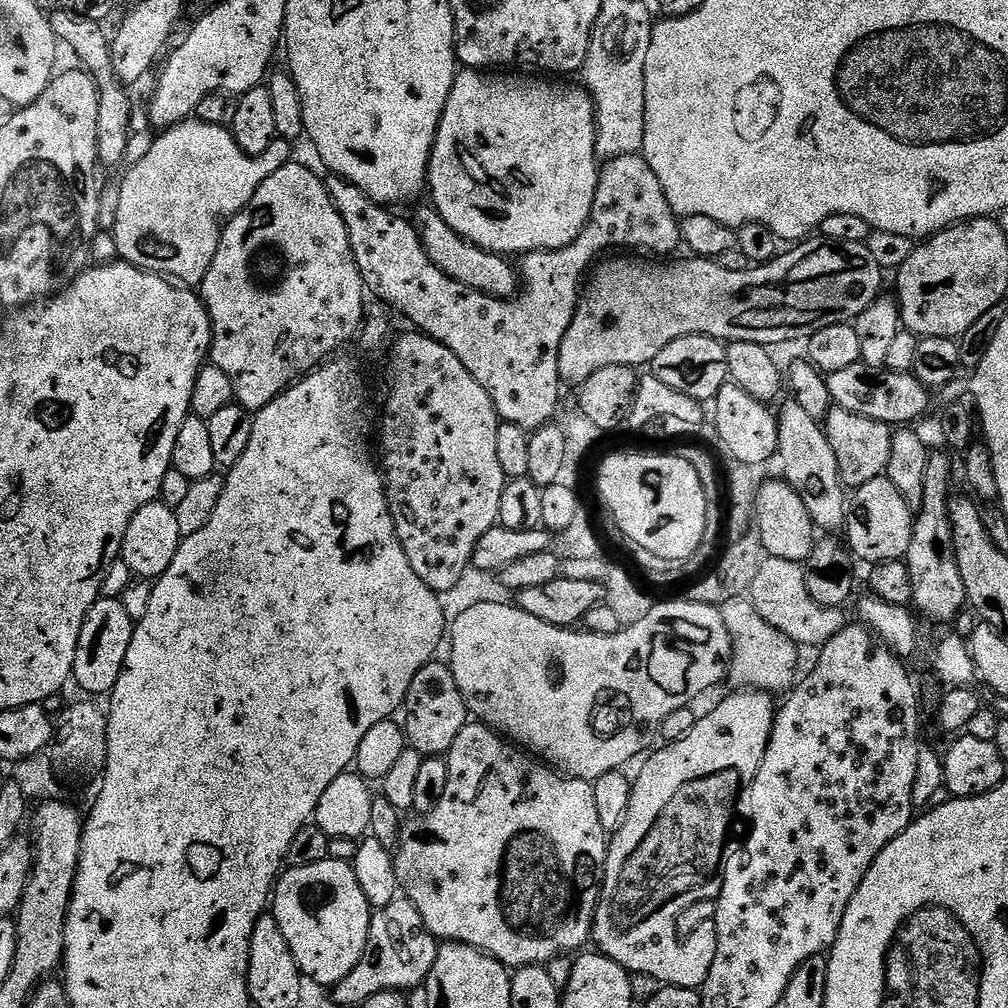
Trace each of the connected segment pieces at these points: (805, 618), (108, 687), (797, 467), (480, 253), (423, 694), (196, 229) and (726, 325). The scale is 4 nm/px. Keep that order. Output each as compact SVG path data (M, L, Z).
M767 557L762 564L762 569L758 570L758 575L754 578L748 596L766 622L775 629L781 630L802 648L806 646L823 647L826 641L848 625L848 618L843 609L820 607L810 598L809 591L806 590L803 565L788 562L785 559Z
M123 599L96 601L82 622L82 634L78 638L78 650L74 654L72 674L77 684L92 698L107 697L116 688L118 674L122 674L122 662L126 662L126 650L130 650L130 638L134 627L134 616L128 613Z
M785 399L780 406L778 461L780 460L780 468L784 471L781 472L782 479L796 491L798 498L802 498L817 529L824 534L836 534L846 524L846 489L838 474L838 458L834 458L834 446L830 446L823 423L810 418L810 414L806 414L806 410L802 410L796 400Z
M425 202L414 215L416 230L420 234L420 241L434 266L442 270L451 280L470 286L487 296L499 300L511 300L521 291L522 281L520 273L511 264L511 259L503 255L488 251L478 244L471 244L464 237L459 236L452 227L444 221L442 214L431 203Z
M440 663L422 666L422 670L414 674L414 682L410 682L408 696L404 699L403 711L408 712L408 721L403 721L402 727L407 743L425 758L447 754L458 734L462 734L462 730L470 723L468 706L455 682L452 669L447 663Z
M195 118L163 129L155 137L146 158L123 173L117 226L114 231L119 259L165 278L175 278L184 286L203 284L214 262L214 254L218 254L225 224L248 205L258 186L262 186L262 182L266 182L266 178L274 174L274 170L282 170L282 166L290 163L293 159L292 148L289 141L277 138L270 150L266 150L266 154L251 156L241 150L229 129Z
M809 238L789 248L792 249L789 252L787 249L769 264L758 264L745 272L722 270L716 260L703 258L676 260L668 265L652 258L605 259L595 269L596 277L587 281L570 330L566 330L562 338L558 354L561 381L565 385L579 386L590 378L590 374L598 374L598 370L606 366L651 365L652 360L678 338L709 336L721 342L737 340L773 346L787 340L803 341L826 326L855 322L864 313L864 244Z

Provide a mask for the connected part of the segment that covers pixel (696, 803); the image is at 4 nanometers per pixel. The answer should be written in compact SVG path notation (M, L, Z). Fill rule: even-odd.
M742 690L734 694L726 697L713 712L705 716L703 713L697 719L694 730L690 730L683 740L665 743L665 748L657 747L643 761L644 769L632 780L630 810L608 846L591 943L630 974L650 974L650 978L658 978L662 986L670 988L703 989L710 966L714 966L714 954L718 954L715 923L702 925L684 941L680 941L676 933L676 923L687 908L704 904L707 900L708 903L715 901L720 895L732 815L737 815L742 789L754 782L754 774L758 774L758 766L762 766L776 722L778 704L767 693Z

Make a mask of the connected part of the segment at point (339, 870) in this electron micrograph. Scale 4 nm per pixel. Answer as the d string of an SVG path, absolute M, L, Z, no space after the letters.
M323 860L314 862L314 866L298 866L288 868L276 881L274 899L270 904L270 914L282 926L282 934L298 962L301 973L309 981L316 984L335 986L358 966L368 949L368 935L372 921L373 908L366 902L366 894L362 894L362 886L358 886L358 878L354 874L351 863L346 860Z

